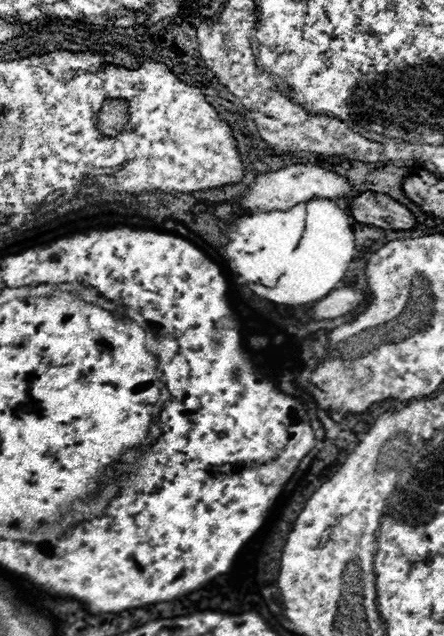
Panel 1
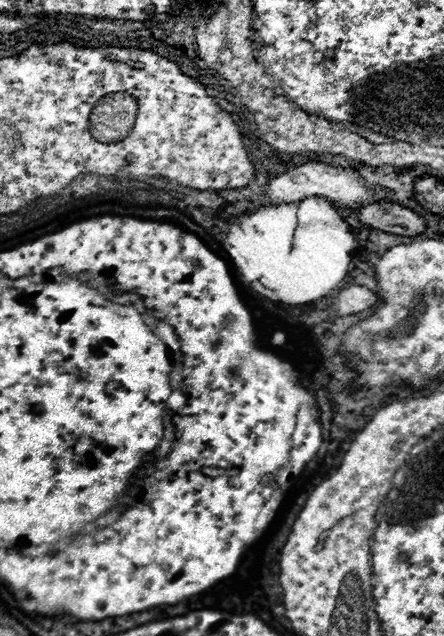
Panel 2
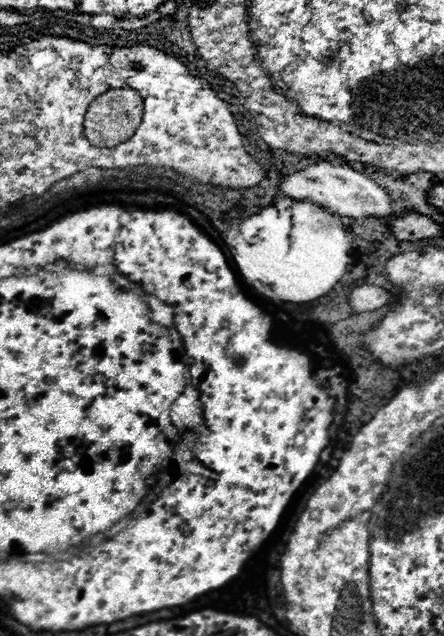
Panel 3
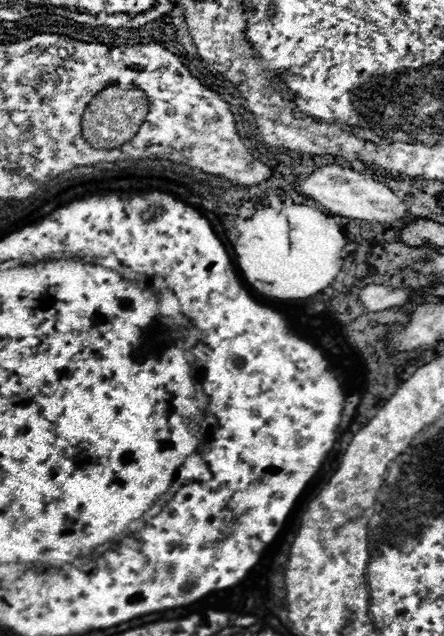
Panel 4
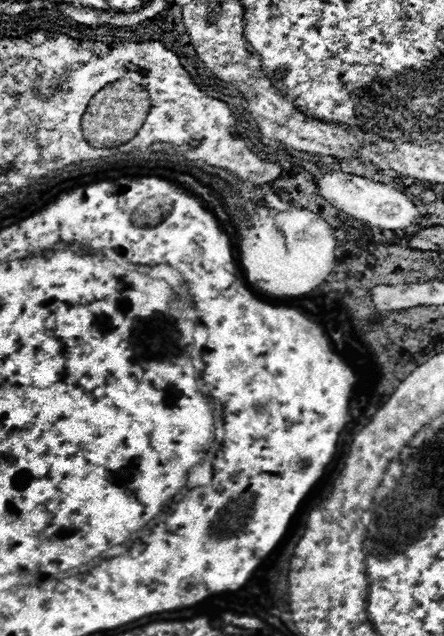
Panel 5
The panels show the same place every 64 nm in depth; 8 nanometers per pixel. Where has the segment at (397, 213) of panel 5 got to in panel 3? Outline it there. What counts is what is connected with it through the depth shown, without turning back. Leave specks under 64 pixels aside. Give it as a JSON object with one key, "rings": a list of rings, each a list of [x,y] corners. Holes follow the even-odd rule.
{"rings":[[[318,162],[318,164],[304,168],[304,170],[294,172],[292,176],[282,178],[282,182],[278,184],[278,192],[286,198],[292,198],[292,200],[312,200],[338,216],[386,218],[386,216],[396,214],[394,206],[390,204],[388,194],[378,184],[374,184],[362,172],[352,170],[350,166],[336,166],[330,162]]]}

